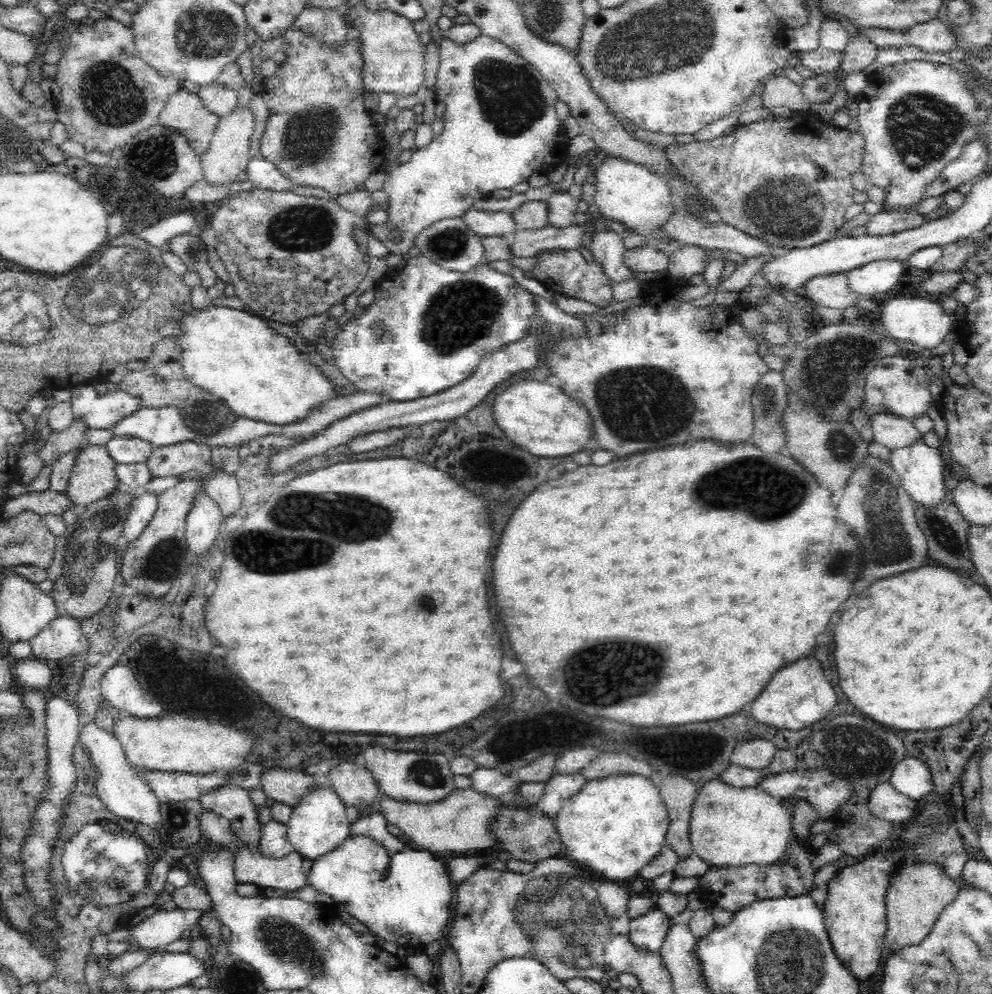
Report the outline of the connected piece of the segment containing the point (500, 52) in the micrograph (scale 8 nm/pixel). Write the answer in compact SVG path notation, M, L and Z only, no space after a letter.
M477 35L472 42L465 43L445 37L440 40L438 48L439 68L432 88L437 103L444 103L441 136L432 139L425 147L413 150L411 159L405 164L398 164L389 170L383 185L388 220L402 230L403 238L396 243L388 237L386 225L370 225L369 234L378 239L389 254L406 256L415 246L415 238L435 222L458 218L464 210L472 207L474 200L482 200L498 188L511 189L515 184L527 182L532 172L549 172L567 156L566 147L570 138L554 110L556 92L535 66L529 65L499 39L488 35Z

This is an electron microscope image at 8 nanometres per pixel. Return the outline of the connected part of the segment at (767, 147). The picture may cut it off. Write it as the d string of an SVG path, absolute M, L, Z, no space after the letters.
M808 110L785 119L770 116L741 125L713 140L684 144L673 142L666 146L665 154L678 172L699 187L703 199L710 202L718 219L769 245L801 249L833 238L834 232L845 223L844 214L854 203L856 192L852 174L861 166L864 147L859 132L852 133L847 128L826 124L811 116Z

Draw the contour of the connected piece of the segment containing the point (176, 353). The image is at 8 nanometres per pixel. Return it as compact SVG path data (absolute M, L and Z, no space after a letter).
M168 337L159 340L146 360L146 366L140 371L128 373L117 385L120 390L130 396L140 399L142 406L150 408L176 407L181 413L187 427L195 434L210 436L222 432L226 426L235 423L236 413L233 413L218 397L201 389L185 377L181 369L181 349L177 348L177 337Z

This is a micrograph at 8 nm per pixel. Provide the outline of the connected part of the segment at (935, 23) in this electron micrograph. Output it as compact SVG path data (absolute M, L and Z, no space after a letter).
M938 18L917 24L906 31L861 27L860 33L878 48L911 46L924 52L946 53L956 46L956 37Z

